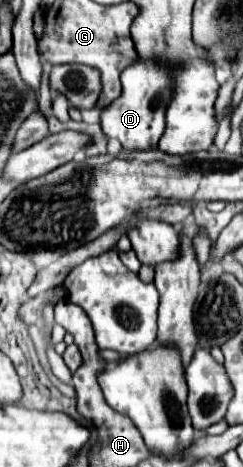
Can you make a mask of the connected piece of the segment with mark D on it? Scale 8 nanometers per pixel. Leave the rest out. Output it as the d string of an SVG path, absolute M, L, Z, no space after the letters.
M135 59L135 65L127 67L121 73L121 95L101 109L101 127L109 139L119 139L125 149L153 149L157 147L159 137L165 129L165 109L171 101L171 77L159 61L141 61Z

